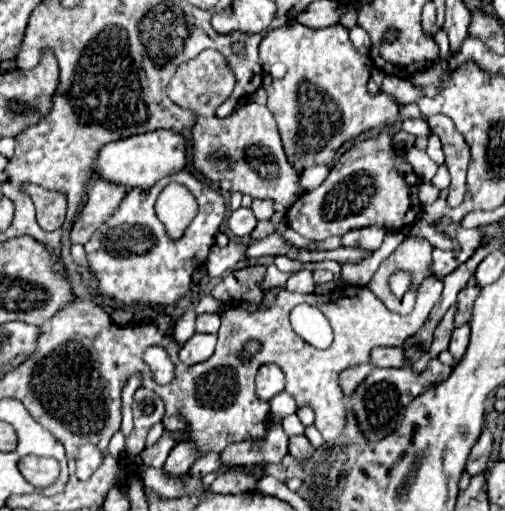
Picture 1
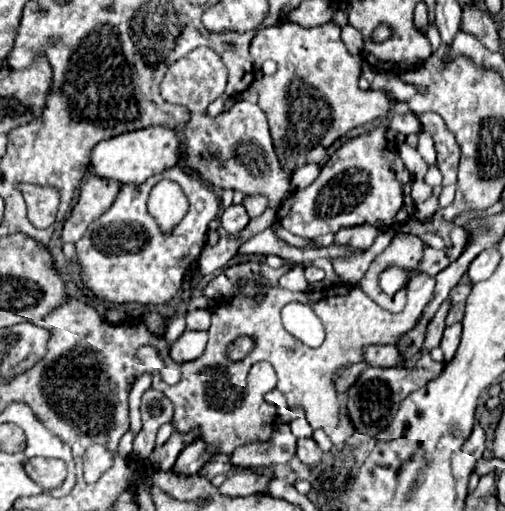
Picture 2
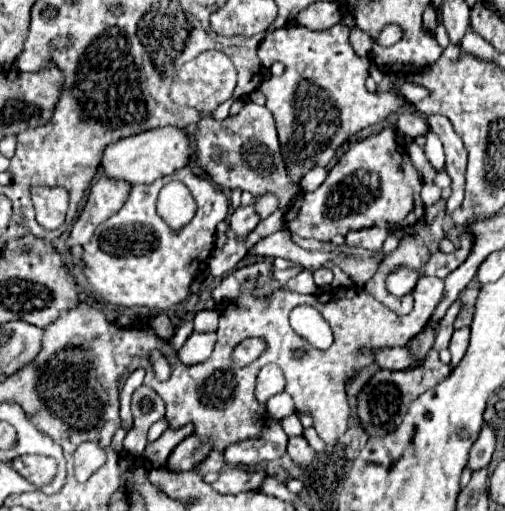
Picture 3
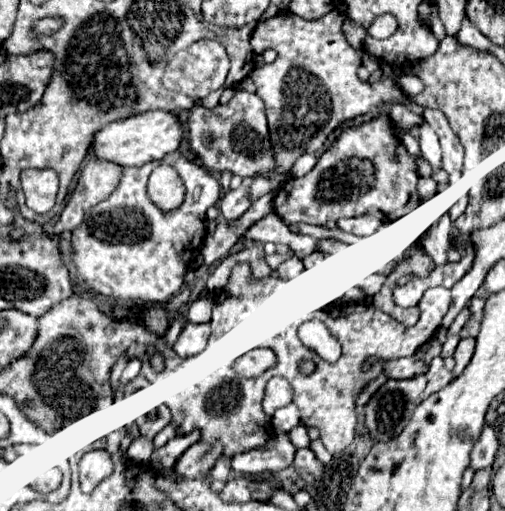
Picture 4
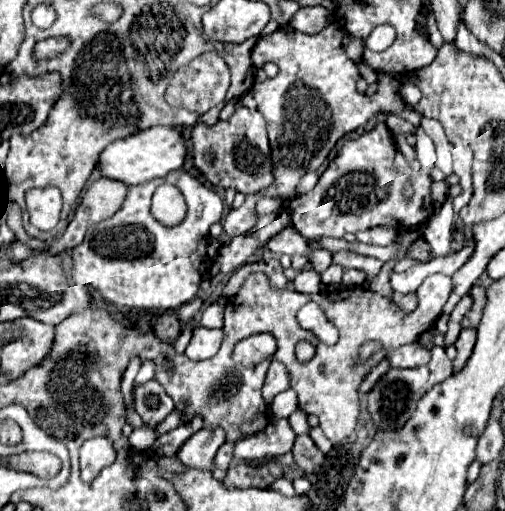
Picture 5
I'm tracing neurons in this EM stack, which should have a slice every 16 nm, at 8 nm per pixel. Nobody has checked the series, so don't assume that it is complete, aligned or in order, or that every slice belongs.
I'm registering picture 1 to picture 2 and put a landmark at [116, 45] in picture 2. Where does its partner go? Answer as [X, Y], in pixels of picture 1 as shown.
[124, 47]

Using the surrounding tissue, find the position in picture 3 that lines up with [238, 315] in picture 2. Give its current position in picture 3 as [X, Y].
[246, 317]

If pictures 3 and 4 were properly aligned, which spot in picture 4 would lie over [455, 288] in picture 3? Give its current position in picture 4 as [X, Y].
[461, 298]

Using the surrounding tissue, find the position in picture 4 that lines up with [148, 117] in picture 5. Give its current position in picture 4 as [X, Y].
[145, 99]

